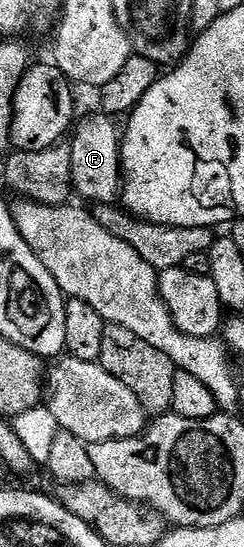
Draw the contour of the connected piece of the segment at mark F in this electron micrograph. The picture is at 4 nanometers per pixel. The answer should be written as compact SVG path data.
M104 112L89 114L78 121L71 131L71 176L76 197L89 204L113 204L120 199L123 175L121 172L122 131L112 117Z

